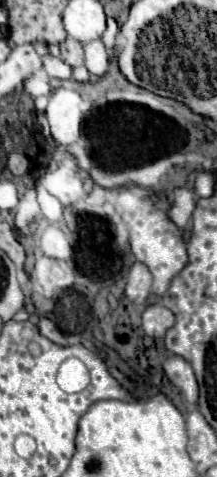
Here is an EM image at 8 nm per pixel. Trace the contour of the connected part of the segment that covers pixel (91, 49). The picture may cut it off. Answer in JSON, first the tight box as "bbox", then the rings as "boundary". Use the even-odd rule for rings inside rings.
{"bbox":[85,39,109,79],"boundary":[[[99,39],[85,45],[85,67],[97,79],[107,73],[109,57],[107,57],[107,51]]]}

